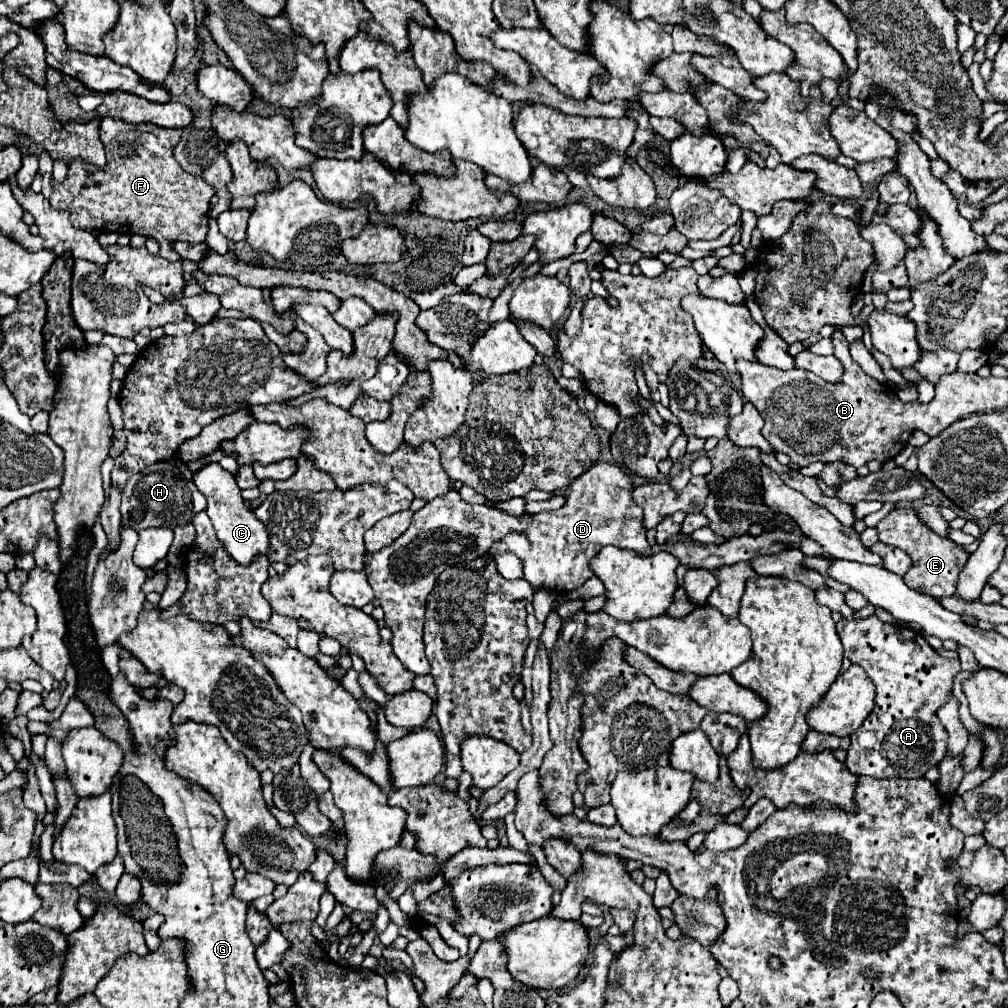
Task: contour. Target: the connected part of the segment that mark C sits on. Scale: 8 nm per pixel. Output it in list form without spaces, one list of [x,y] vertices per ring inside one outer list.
[[[209,463],[199,473],[195,473],[193,481],[199,487],[199,491],[207,497],[207,509],[205,511],[207,511],[213,527],[215,527],[217,539],[221,541],[225,551],[235,559],[237,565],[245,567],[257,555],[267,555],[269,553],[267,531],[265,531],[263,523],[255,517],[255,513],[249,511],[249,507],[245,507],[243,497],[241,497],[241,489],[237,487],[235,477],[229,471],[225,471],[219,463]]]

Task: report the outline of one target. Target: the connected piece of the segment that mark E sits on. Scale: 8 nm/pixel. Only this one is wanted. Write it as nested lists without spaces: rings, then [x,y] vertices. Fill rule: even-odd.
[[[897,507],[893,509],[885,519],[881,519],[877,523],[879,529],[879,541],[881,543],[889,543],[895,545],[899,549],[903,549],[905,553],[909,553],[909,557],[913,559],[911,569],[905,573],[905,583],[915,589],[921,591],[925,595],[931,595],[935,599],[939,597],[951,597],[955,593],[955,585],[957,585],[957,575],[963,569],[963,565],[969,559],[969,553],[965,553],[959,545],[955,545],[953,541],[939,537],[931,527],[927,527],[917,511],[913,507]]]

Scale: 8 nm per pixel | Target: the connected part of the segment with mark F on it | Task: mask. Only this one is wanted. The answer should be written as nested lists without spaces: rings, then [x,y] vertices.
[[[103,119],[99,125],[99,139],[107,151],[107,167],[97,169],[77,159],[69,165],[67,181],[53,183],[53,195],[49,199],[53,209],[69,211],[71,223],[77,229],[89,231],[113,231],[113,233],[137,233],[145,237],[157,239],[161,245],[161,257],[169,261],[177,261],[179,257],[171,251],[173,241],[187,241],[187,243],[203,243],[207,237],[207,223],[209,223],[209,201],[215,195],[213,187],[207,185],[203,179],[193,177],[181,169],[181,165],[173,159],[173,147],[181,139],[181,129],[165,129],[159,125],[143,123],[143,125],[129,125],[119,119]]]

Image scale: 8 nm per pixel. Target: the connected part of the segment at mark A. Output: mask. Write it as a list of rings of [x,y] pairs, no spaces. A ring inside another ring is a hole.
[[[877,615],[865,617],[865,619],[841,619],[837,623],[837,633],[843,643],[843,655],[865,669],[869,679],[875,683],[875,707],[871,715],[865,719],[865,723],[851,735],[851,747],[847,751],[845,765],[855,775],[871,775],[877,779],[887,777],[923,777],[927,769],[939,765],[947,753],[947,733],[941,721],[937,719],[937,709],[947,703],[951,697],[951,687],[955,675],[961,671],[959,659],[947,659],[941,657],[921,633],[901,627],[901,625],[889,625],[883,623]]]

